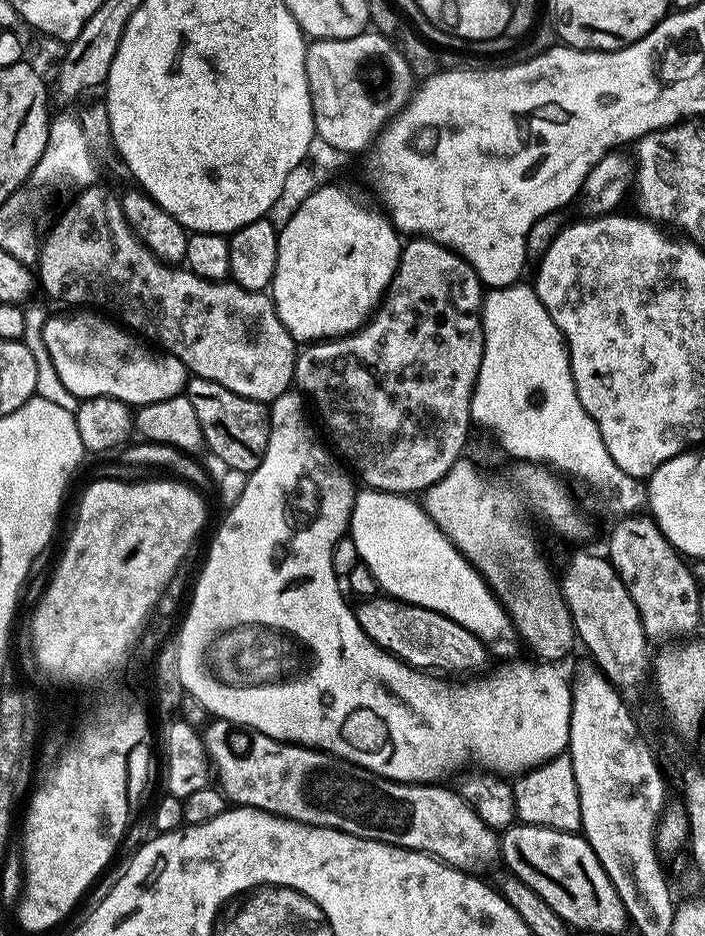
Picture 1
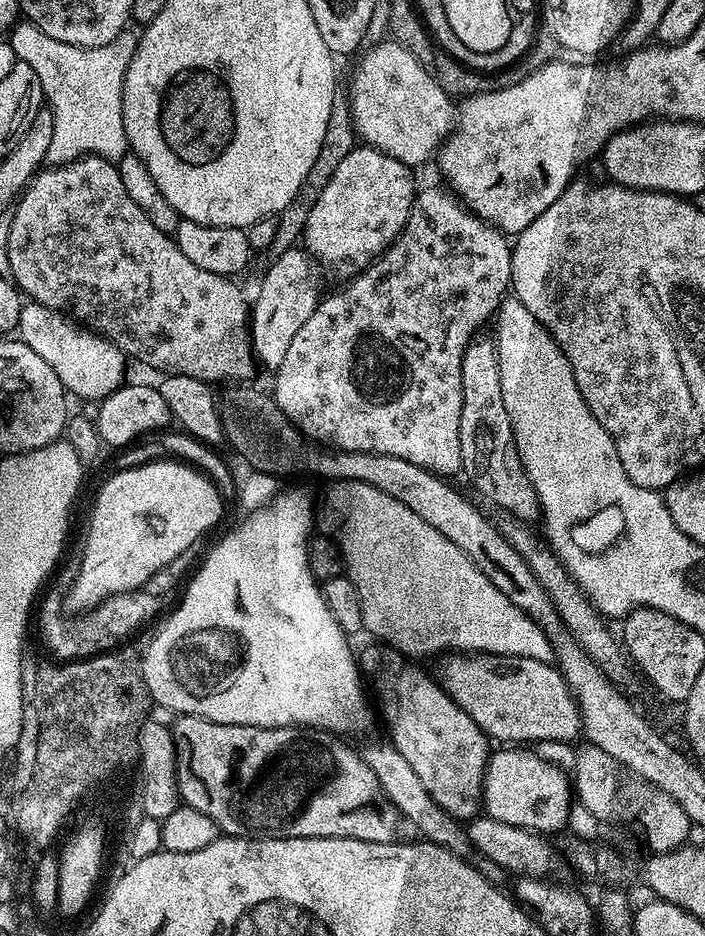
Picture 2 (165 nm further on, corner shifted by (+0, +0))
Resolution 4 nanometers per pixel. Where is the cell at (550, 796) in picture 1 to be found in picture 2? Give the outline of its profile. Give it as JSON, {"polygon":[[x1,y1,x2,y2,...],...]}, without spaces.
{"polygon":[[504,746,501,752,493,751,488,757,488,765,484,771,484,802,483,811,498,822,506,822,506,826,518,826,531,832,553,834,568,828,568,819,574,807,574,784,556,764,551,764,536,750,524,746]]}

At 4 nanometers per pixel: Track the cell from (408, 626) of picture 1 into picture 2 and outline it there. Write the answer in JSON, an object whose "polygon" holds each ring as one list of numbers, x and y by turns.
{"polygon":[[478,652,475,654,448,654,443,657,444,661,440,664,440,676,438,675,438,683,440,687,446,690,446,694,450,694,450,698,454,698,454,702,458,702,458,706,462,706,462,710,466,710,466,714,470,714,470,718,474,718,474,722,488,737,489,741,499,743,504,746,536,746,539,740,557,740,558,743,564,744,567,740,572,740,582,732,582,723,580,720,580,707,576,705,576,698,572,695,572,687,564,681,564,675,560,673,559,668,546,662,538,662,534,658,522,658,521,656,495,656,489,652]]}

